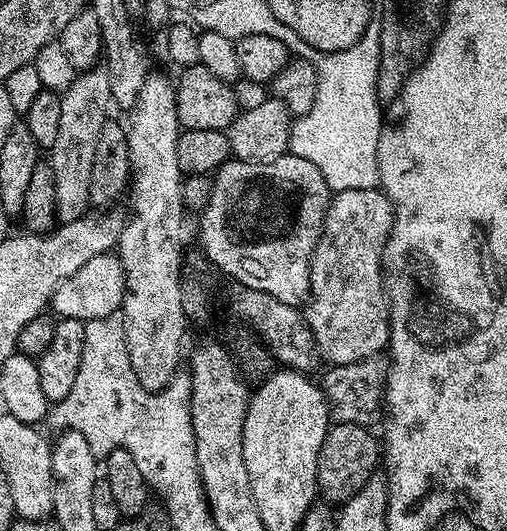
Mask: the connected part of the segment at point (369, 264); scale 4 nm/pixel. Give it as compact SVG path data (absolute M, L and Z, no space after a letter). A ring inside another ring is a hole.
M378 187L340 191L330 200L330 208L326 210L326 220L322 223L322 236L319 237L318 244L314 246L314 256L310 259L310 297L304 307L306 323L312 329L312 337L318 347L318 354L325 362L327 359L327 364L355 363L361 359L381 356L387 350L390 341L390 304L386 302L386 292L382 281L382 250L393 224L394 206L390 204L386 192Z

